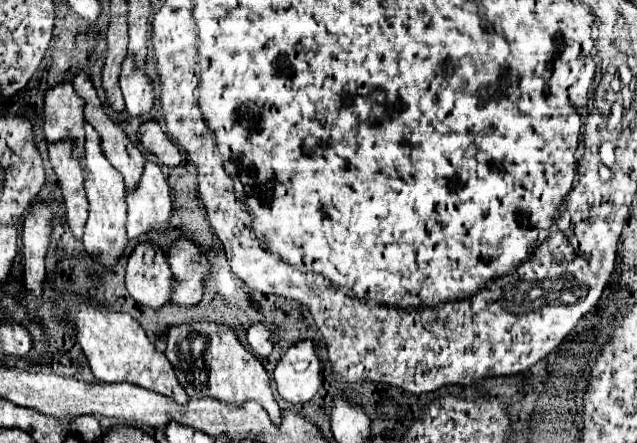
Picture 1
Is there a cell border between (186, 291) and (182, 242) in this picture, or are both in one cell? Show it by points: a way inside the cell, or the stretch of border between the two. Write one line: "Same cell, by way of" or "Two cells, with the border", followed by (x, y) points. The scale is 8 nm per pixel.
Same cell, by way of (188, 286)

